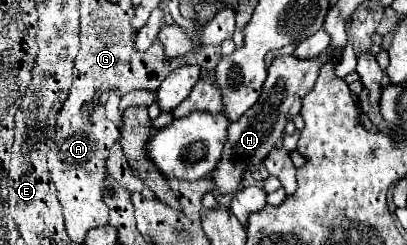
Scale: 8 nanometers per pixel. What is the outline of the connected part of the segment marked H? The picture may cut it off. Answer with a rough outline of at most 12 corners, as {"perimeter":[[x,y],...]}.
{"perimeter":[[277,57],[259,103],[229,125],[213,171],[223,195],[261,163],[299,113],[317,59]]}

